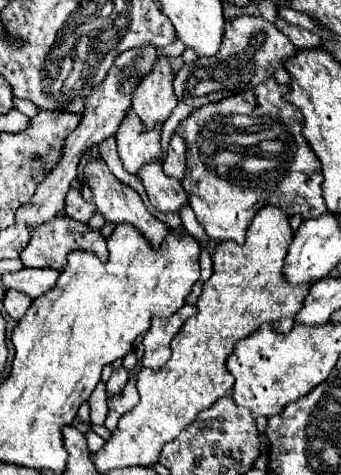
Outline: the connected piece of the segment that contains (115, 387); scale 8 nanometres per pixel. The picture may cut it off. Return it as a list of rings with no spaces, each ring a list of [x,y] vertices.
[[[117,367],[111,375],[111,379],[107,381],[107,397],[119,397],[123,393],[127,379],[129,379],[129,373],[123,367]]]

